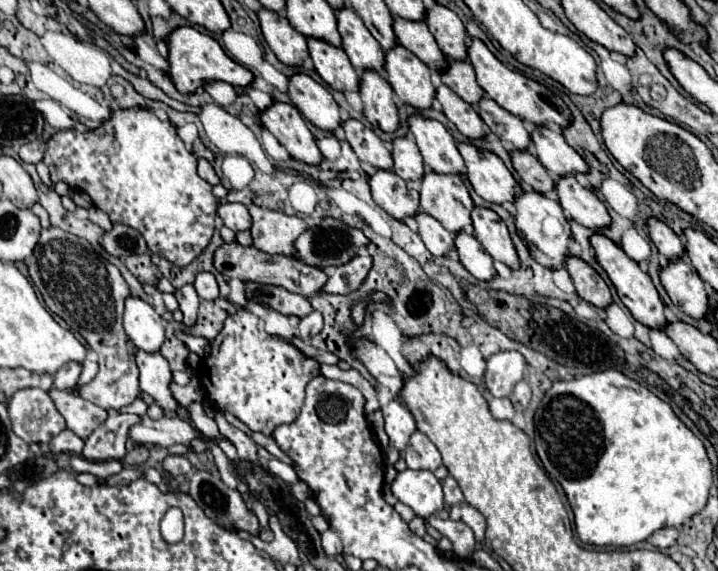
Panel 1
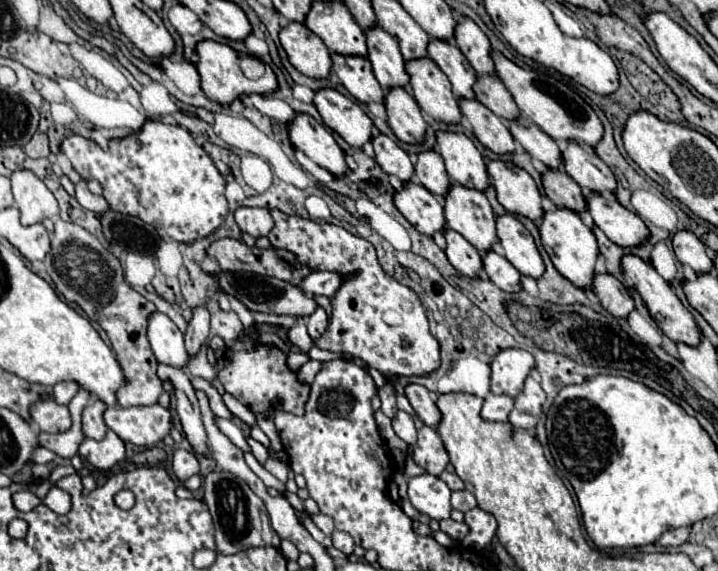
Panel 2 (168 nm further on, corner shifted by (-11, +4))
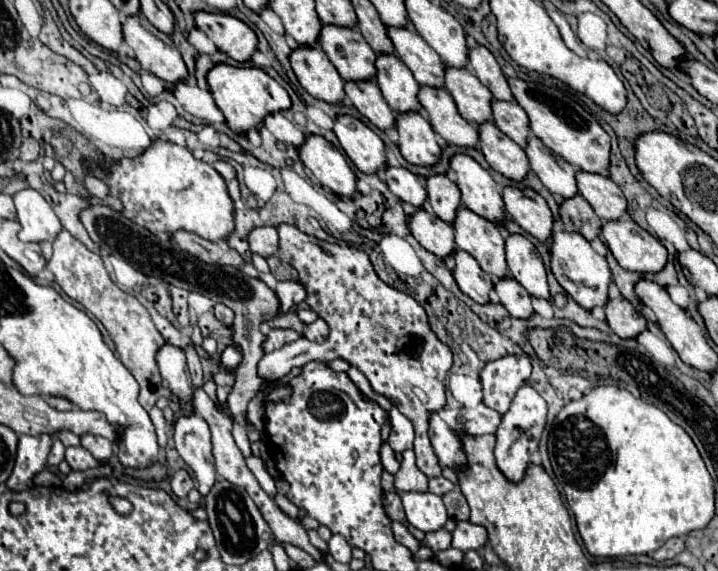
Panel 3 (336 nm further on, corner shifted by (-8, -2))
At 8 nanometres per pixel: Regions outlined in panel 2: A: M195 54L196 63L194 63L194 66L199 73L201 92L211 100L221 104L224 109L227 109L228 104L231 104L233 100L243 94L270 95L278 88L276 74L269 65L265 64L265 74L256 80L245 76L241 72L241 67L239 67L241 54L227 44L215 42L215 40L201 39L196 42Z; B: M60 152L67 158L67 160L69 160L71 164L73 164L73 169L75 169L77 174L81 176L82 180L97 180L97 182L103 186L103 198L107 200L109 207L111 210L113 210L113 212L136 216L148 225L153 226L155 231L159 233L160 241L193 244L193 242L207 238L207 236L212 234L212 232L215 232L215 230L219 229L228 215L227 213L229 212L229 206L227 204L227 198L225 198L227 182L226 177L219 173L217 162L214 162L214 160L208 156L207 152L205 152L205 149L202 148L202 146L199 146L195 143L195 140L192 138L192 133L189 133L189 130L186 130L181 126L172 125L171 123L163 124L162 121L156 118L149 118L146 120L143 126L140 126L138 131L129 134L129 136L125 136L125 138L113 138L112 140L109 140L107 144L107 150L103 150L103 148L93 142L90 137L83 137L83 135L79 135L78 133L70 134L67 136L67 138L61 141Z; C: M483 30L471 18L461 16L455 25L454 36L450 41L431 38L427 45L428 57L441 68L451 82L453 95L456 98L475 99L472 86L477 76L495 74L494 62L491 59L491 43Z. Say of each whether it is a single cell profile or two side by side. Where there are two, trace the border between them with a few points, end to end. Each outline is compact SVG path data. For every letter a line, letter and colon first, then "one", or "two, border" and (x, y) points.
A: one
B: one
C: two, border (451, 39), (464, 57), (478, 74)

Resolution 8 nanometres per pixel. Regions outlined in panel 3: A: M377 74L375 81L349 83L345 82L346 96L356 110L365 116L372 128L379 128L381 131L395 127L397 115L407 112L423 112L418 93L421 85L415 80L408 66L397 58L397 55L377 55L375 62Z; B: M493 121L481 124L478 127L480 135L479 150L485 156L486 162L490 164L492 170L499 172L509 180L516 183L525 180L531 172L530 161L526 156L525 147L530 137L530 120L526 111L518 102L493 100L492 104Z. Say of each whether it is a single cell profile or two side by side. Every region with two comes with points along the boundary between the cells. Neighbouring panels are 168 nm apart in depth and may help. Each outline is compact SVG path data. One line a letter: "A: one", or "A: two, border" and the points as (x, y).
A: two, border (376, 80), (381, 95), (396, 115)
B: two, border (493, 121), (498, 128), (524, 149)

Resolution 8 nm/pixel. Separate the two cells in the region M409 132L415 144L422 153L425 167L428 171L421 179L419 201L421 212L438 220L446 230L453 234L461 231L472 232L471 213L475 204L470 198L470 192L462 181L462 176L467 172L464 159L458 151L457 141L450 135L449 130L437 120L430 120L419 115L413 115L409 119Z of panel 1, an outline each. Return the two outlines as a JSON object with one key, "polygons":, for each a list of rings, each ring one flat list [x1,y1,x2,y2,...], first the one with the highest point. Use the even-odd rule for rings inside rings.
{"polygons":[[[413,115,409,127,410,136,418,145,428,170,442,175,465,175,467,168,458,151,458,142,445,126,437,120]],[[428,170,421,179,419,201,421,212,438,220,453,234,472,232,471,213,475,204,461,175,436,174]]]}

